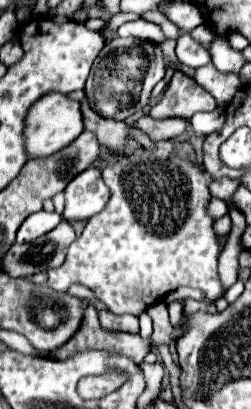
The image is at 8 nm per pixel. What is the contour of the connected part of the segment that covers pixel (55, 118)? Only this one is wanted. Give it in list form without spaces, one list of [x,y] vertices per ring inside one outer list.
[[[49,94],[37,100],[33,108],[29,108],[29,116],[25,116],[25,152],[29,158],[45,158],[57,154],[61,148],[71,144],[83,132],[83,118],[79,102],[69,100],[61,94]]]

